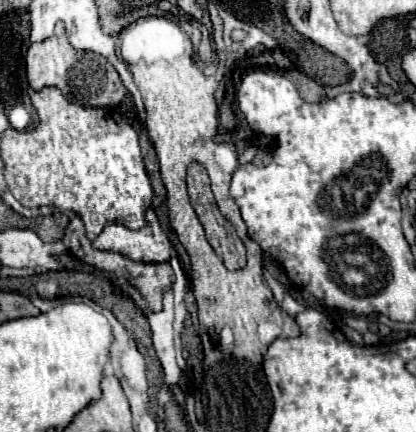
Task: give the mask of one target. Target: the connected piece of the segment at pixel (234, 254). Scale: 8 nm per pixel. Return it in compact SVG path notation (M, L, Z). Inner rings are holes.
M190 164L188 166L188 196L190 196L190 202L192 202L192 208L196 210L196 216L200 218L202 226L204 226L204 232L206 232L206 240L210 242L210 246L216 250L218 258L224 262L224 266L228 270L238 270L238 268L244 268L246 266L246 248L242 244L242 240L236 236L236 230L234 226L220 214L218 206L216 206L216 200L212 196L212 190L210 190L210 178L208 178L208 172L204 166L200 164Z

